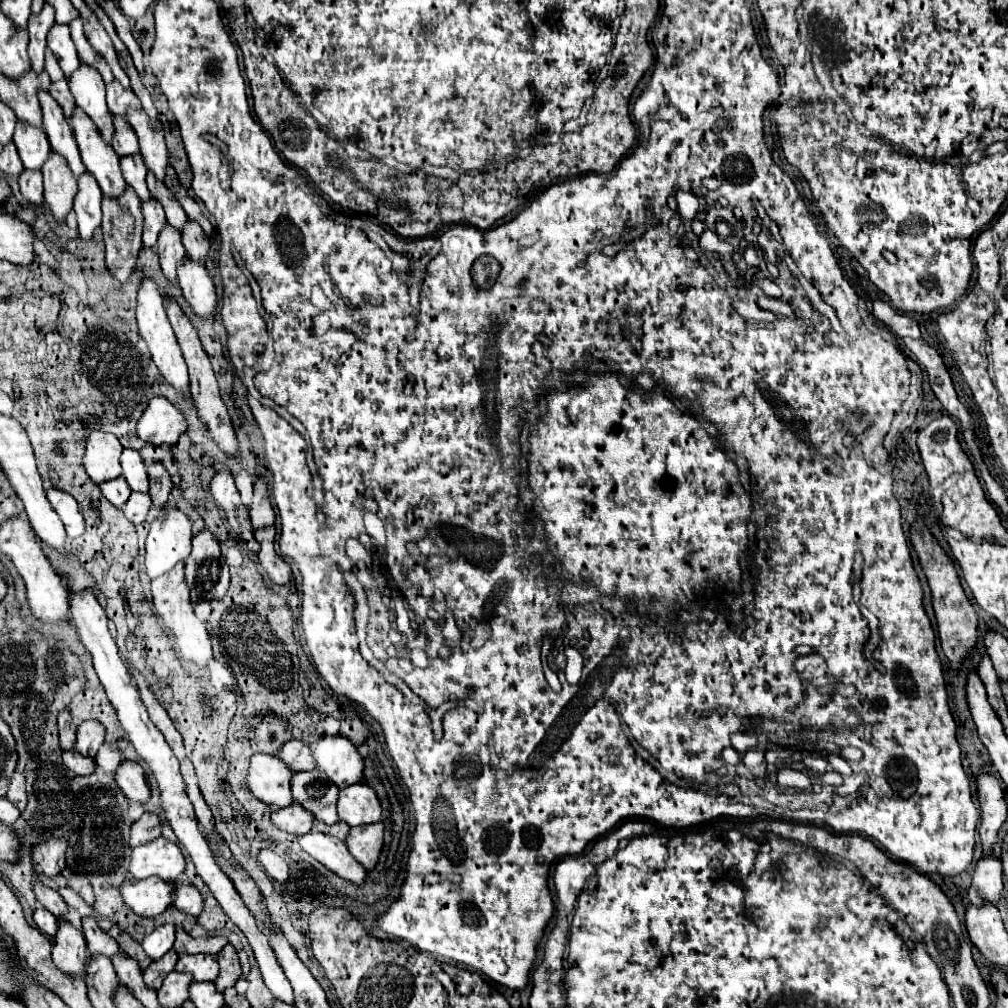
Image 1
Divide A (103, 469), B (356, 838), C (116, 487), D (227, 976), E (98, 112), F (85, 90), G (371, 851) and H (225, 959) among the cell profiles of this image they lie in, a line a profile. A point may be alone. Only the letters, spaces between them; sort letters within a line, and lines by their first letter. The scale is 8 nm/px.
A
B G
C
D H
E F

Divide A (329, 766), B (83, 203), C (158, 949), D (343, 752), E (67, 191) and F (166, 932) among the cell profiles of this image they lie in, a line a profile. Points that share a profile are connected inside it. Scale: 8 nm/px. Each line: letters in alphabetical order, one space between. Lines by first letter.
A D
B
C F
E

